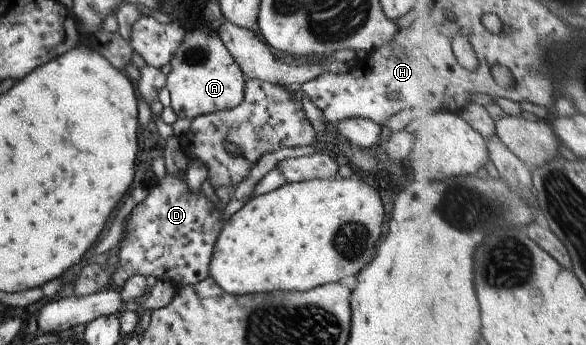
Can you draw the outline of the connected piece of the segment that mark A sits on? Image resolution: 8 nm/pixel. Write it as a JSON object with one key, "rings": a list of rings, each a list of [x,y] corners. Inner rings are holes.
{"rings":[[[190,24],[176,52],[169,60],[170,70],[165,75],[169,92],[169,107],[177,118],[188,118],[228,110],[238,106],[243,99],[245,74],[237,65],[230,51],[222,44],[215,31],[204,25]]]}

